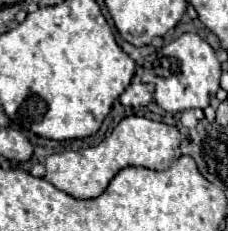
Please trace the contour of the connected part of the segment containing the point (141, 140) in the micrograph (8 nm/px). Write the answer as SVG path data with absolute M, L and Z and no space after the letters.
M135 115L125 117L113 129L113 133L107 139L103 139L97 147L65 151L65 153L55 153L47 157L45 179L53 183L57 189L69 193L71 197L95 199L107 189L111 179L125 167L145 167L145 169L155 169L155 171L169 169L177 159L179 143L181 143L181 135L177 127L151 121L145 117L135 117Z

